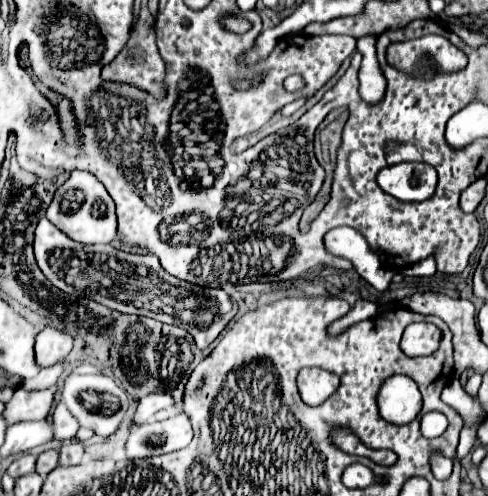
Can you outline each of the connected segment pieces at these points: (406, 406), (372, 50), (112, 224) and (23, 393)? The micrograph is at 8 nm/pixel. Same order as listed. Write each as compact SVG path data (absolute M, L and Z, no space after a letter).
M405 374L389 376L379 388L377 406L383 420L391 424L407 424L419 414L419 388Z
M369 34L357 39L356 49L363 54L359 70L359 94L367 104L379 104L387 92L387 80L377 60L377 36Z
M71 172L71 178L57 188L55 198L47 208L45 216L61 232L65 232L71 240L79 244L111 244L117 238L115 204L105 186L91 172Z
M51 386L47 390L35 390L35 392L17 388L3 412L3 416L7 416L7 424L15 424L19 420L47 418L55 406L55 392L57 386Z

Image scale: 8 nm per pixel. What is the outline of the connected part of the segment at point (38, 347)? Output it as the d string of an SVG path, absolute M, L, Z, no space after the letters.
M47 326L37 334L35 340L35 354L39 366L51 366L55 362L61 362L67 358L67 354L73 348L73 336L67 334L61 328Z

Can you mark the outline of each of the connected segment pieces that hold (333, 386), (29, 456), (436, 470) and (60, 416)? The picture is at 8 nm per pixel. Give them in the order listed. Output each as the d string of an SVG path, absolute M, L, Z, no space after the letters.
M303 368L297 376L297 388L307 406L319 406L339 388L339 378L327 370Z
M27 452L27 454L21 454L19 458L15 458L11 462L11 466L7 468L7 472L13 476L13 478L19 478L23 474L29 474L35 470L35 460L37 460L37 454L33 452Z
M451 460L447 464L445 462L431 462L431 472L437 480L445 480L451 476L451 466L453 466Z
M59 402L51 414L53 426L55 426L55 438L57 440L71 440L75 438L77 430L79 430L79 422L75 420L75 416L71 416L71 412L67 410L67 406L63 402Z

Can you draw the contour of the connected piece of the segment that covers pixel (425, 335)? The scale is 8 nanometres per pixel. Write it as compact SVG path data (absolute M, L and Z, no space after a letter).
M413 322L403 332L401 350L407 356L427 356L438 349L440 340L441 332L437 326L427 322Z

